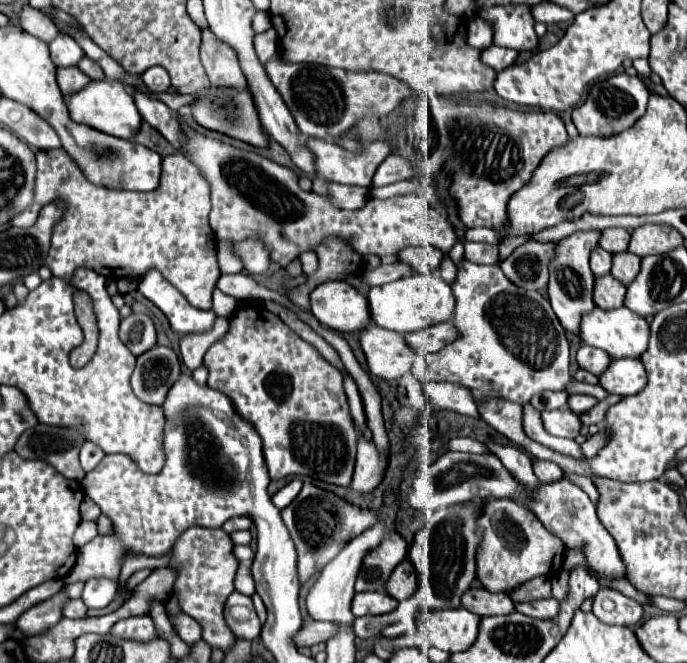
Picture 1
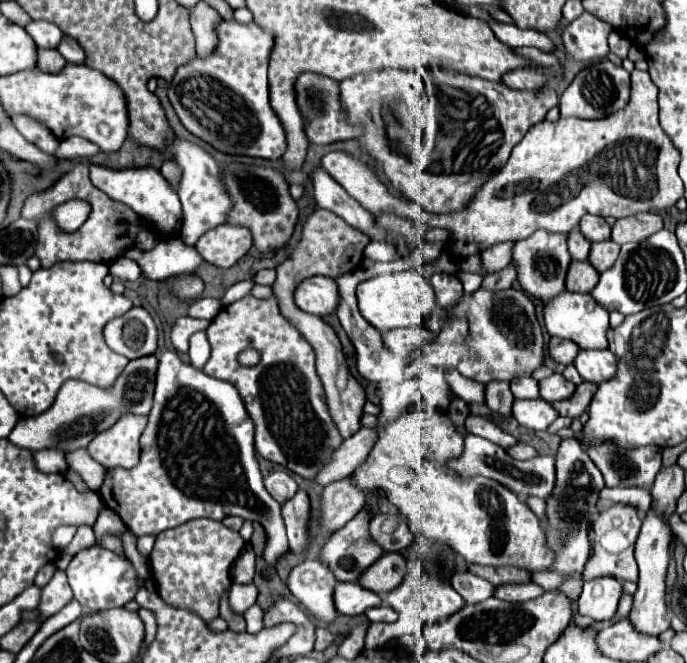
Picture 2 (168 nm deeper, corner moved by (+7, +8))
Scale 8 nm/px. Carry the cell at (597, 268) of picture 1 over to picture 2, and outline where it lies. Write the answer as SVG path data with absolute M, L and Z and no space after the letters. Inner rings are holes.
M572 229L572 233L568 233L568 253L572 259L576 261L586 261L588 259L588 249L590 249L590 241L586 241L586 237L578 231Z

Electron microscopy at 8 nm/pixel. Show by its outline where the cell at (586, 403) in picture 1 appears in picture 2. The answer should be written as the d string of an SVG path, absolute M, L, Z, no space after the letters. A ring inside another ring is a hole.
M552 373L550 377L538 381L540 385L540 397L548 403L554 403L554 401L562 401L562 399L568 399L576 385L572 385L570 381L566 381L560 373Z

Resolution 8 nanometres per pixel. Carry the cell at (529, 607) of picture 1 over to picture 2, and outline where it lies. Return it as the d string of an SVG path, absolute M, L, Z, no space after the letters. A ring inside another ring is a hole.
M508 583L508 585L494 587L494 597L508 601L508 603L522 603L522 601L534 599L542 593L544 593L544 589L536 583Z

